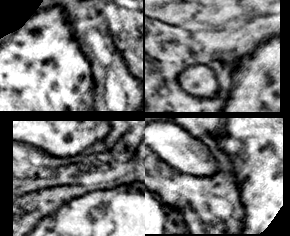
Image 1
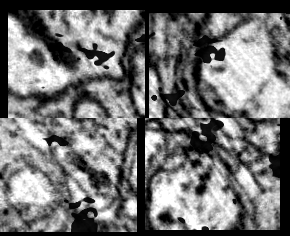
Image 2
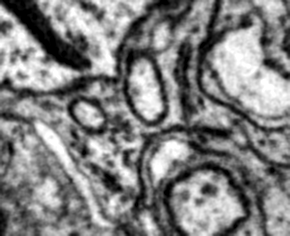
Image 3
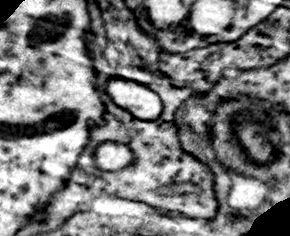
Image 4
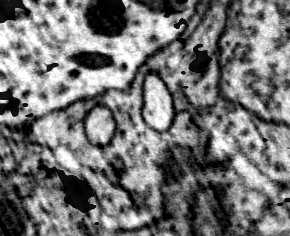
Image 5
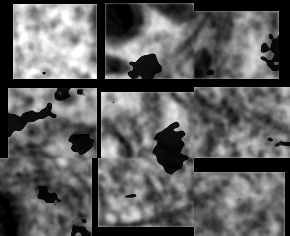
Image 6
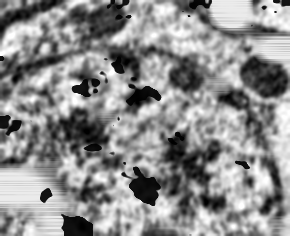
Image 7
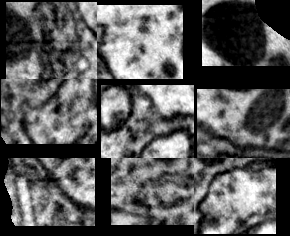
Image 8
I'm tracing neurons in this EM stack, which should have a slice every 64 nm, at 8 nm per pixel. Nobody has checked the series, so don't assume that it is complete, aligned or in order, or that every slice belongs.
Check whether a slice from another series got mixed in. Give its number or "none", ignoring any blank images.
7

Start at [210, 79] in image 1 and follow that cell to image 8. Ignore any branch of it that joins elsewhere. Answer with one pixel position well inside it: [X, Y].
[114, 108]

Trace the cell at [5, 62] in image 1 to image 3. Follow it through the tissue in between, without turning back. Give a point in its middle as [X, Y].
[206, 206]

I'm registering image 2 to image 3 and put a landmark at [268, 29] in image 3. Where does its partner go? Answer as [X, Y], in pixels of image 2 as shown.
[267, 44]

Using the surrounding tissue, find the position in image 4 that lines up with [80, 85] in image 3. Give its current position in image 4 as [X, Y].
[76, 137]

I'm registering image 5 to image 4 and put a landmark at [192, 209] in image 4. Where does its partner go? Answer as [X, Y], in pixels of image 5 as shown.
[114, 207]

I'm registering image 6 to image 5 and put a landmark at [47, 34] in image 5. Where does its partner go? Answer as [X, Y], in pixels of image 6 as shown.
[60, 33]

